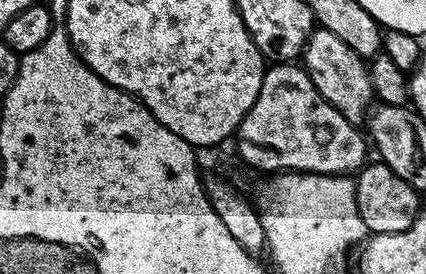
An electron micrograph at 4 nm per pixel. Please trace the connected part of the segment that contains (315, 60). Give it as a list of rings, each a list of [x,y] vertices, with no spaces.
[[[314,28],[303,50],[303,68],[309,72],[309,78],[315,83],[319,95],[323,95],[323,99],[327,99],[327,103],[336,107],[348,121],[357,123],[361,116],[361,120],[366,116],[369,101],[374,100],[369,67],[366,58],[347,47],[343,39],[329,29]]]

